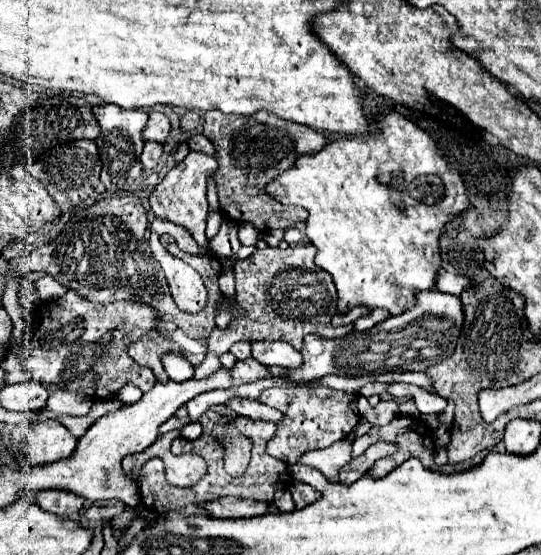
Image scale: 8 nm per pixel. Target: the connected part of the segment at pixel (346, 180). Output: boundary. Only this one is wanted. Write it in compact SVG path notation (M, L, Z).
M399 112L371 116L379 124L375 134L333 140L317 154L299 156L293 168L281 172L265 186L265 192L281 204L299 204L309 212L305 234L317 248L315 264L333 276L339 292L339 312L345 314L353 306L363 304L387 308L395 316L415 306L417 292L433 288L441 268L441 228L471 204L459 172L449 168L435 142L419 126Z

